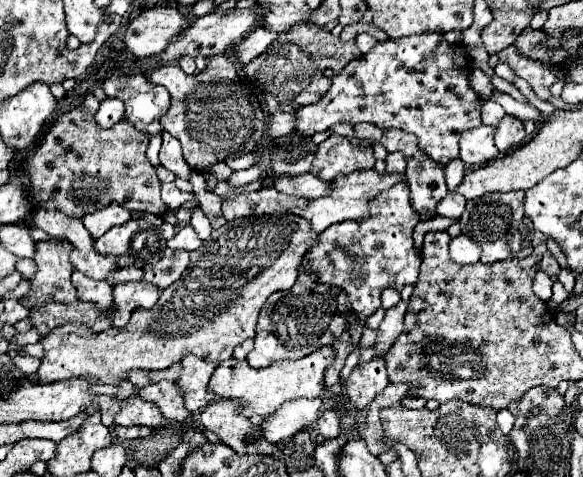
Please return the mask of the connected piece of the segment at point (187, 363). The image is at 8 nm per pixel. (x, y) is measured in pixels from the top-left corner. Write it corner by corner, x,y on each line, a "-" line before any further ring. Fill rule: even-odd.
187,354
183,356
181,366
183,366
183,372
181,372
177,386
185,390
185,406
191,412
199,412
201,408
205,408
209,402
217,398
213,392
207,390
209,378
217,364
201,360
195,354

